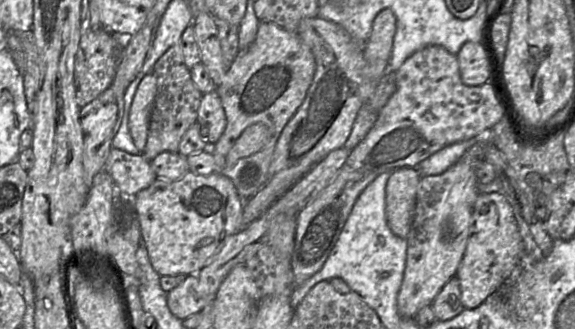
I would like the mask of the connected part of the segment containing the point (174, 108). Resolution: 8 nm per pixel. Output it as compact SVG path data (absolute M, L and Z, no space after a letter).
M179 44L171 46L154 64L151 74L157 81L156 94L153 101L146 145L140 154L152 160L163 152L177 152L179 143L187 129L196 123L198 108L203 93L197 89L190 75L190 69L184 62L183 52Z

